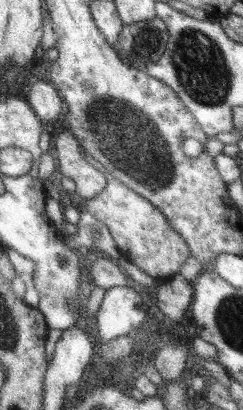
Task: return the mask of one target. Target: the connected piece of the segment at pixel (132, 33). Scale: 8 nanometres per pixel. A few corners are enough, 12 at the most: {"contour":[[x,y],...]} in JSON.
{"contour":[[158,16],[124,24],[114,47],[144,71],[166,51]]}

